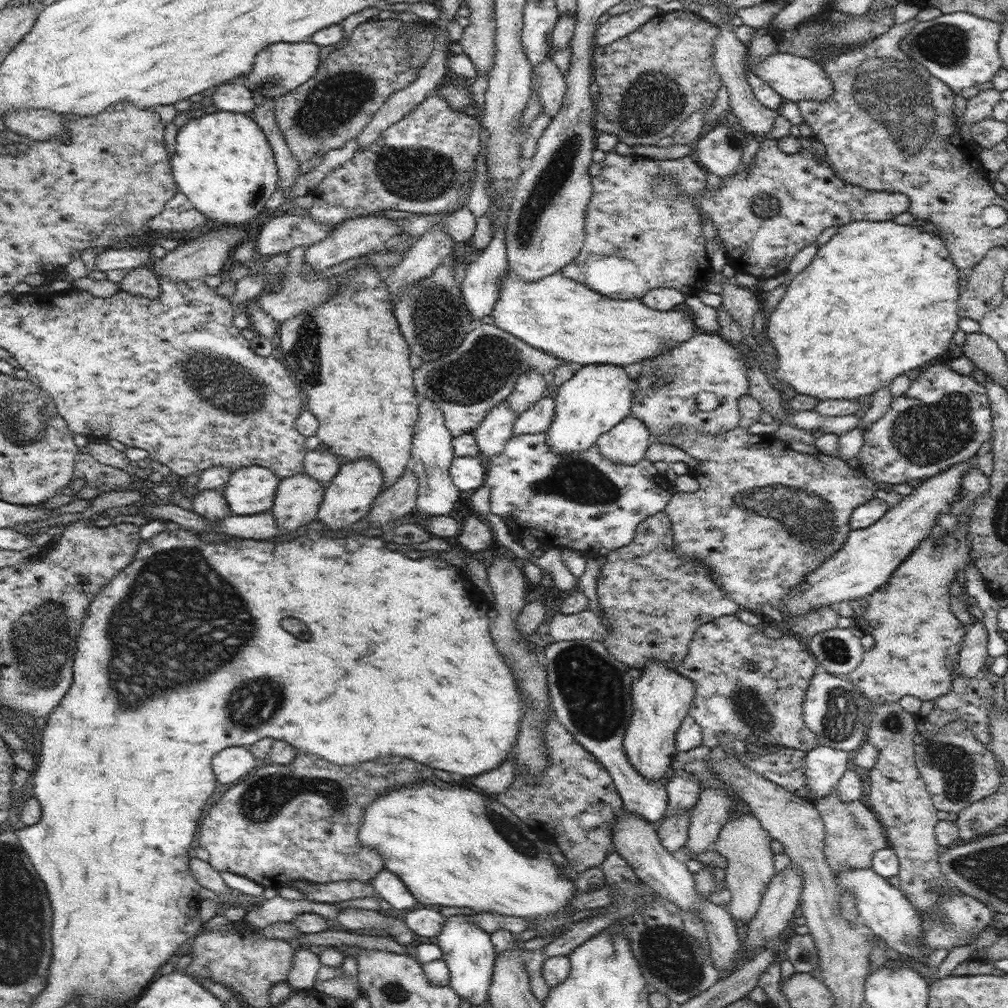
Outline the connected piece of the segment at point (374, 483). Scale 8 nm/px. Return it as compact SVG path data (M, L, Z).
M364 458L342 464L338 474L325 487L323 501L316 516L318 522L326 525L330 530L351 527L368 515L375 498L382 491L383 484L382 469L374 459Z

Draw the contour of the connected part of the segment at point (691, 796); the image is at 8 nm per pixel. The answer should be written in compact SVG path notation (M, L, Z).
M679 772L665 781L668 807L664 817L684 812L686 809L694 809L696 803L698 803L698 796L701 794L700 784L694 777L694 775L686 773L680 775Z

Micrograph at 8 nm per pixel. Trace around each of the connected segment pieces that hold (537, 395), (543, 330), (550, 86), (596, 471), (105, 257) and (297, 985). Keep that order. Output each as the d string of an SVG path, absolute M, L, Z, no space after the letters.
M530 370L530 372L520 376L506 402L511 410L515 412L515 415L518 416L521 412L533 407L544 396L547 389L549 387L543 376L540 376L534 370Z
M508 270L499 291L500 296L490 314L495 325L566 363L624 367L663 354L698 332L690 312L681 307L658 312L641 300L610 299L566 277L562 271L532 282Z
M551 55L537 68L533 68L532 80L532 85L539 88L543 110L551 117L556 116L567 91L567 82L565 76L558 70L558 66L552 61Z
M547 430L513 434L502 452L490 459L483 484L490 488L490 512L502 518L507 526L522 527L522 534L531 534L543 547L578 550L585 557L606 557L610 551L630 544L638 524L664 511L676 492L664 473L658 472L654 463L646 458L635 465L615 463L603 457L597 445L582 452L561 455L548 446Z
M110 248L101 250L96 256L96 269L104 273L117 273L144 267L150 253L140 249Z
M308 949L296 950L286 981L296 990L312 989L320 965L319 956L315 953Z

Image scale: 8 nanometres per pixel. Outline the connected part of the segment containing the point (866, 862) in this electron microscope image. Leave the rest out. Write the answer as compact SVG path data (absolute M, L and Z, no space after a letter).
M832 789L830 795L816 800L814 806L825 826L824 854L831 873L837 875L842 870L850 868L869 868L872 865L874 852L889 846L881 820L866 805L860 802L842 803L838 799L837 790Z

